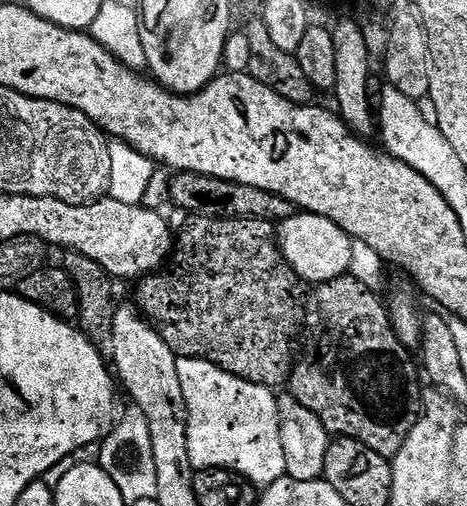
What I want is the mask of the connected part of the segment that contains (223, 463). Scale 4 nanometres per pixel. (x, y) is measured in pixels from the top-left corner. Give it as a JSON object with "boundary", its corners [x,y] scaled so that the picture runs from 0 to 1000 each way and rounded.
{"boundary":[[[381,706],[377,739],[394,763],[403,905],[420,929],[486,925],[555,960],[589,957],[612,941],[608,881],[600,881],[595,783],[580,769],[516,751],[443,711]]]}

